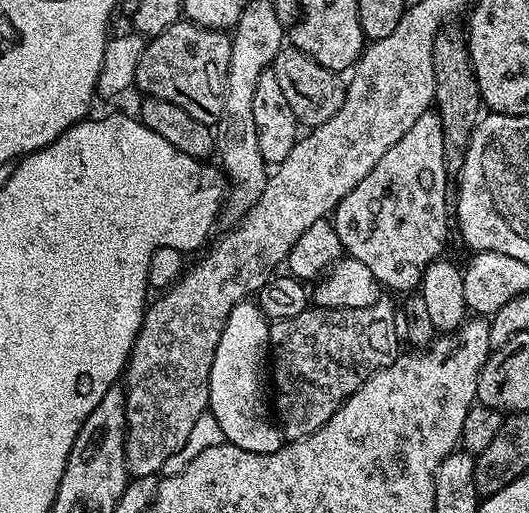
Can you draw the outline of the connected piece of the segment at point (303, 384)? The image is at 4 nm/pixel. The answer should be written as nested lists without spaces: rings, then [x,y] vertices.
[[[381,298],[374,301],[370,306],[362,306],[361,308],[317,308],[310,306],[305,312],[299,312],[285,320],[271,321],[268,329],[268,342],[270,345],[270,380],[274,385],[274,416],[279,423],[281,432],[284,434],[285,441],[301,440],[317,432],[379,368],[390,366],[396,361],[396,357],[401,355],[402,352],[402,347],[400,348],[402,336],[401,333],[396,331],[397,315],[397,309],[392,309],[391,302],[387,298]]]

